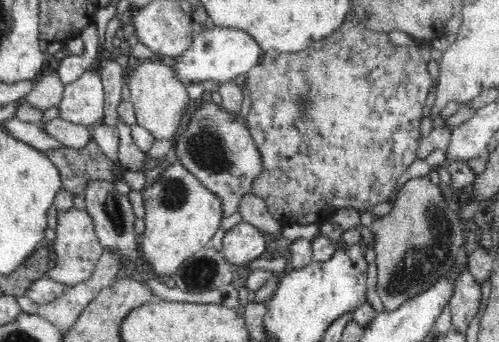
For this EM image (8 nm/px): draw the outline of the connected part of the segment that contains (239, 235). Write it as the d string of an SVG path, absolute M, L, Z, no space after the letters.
M244 220L229 228L222 238L223 256L229 264L246 265L261 258L265 248L264 232Z

